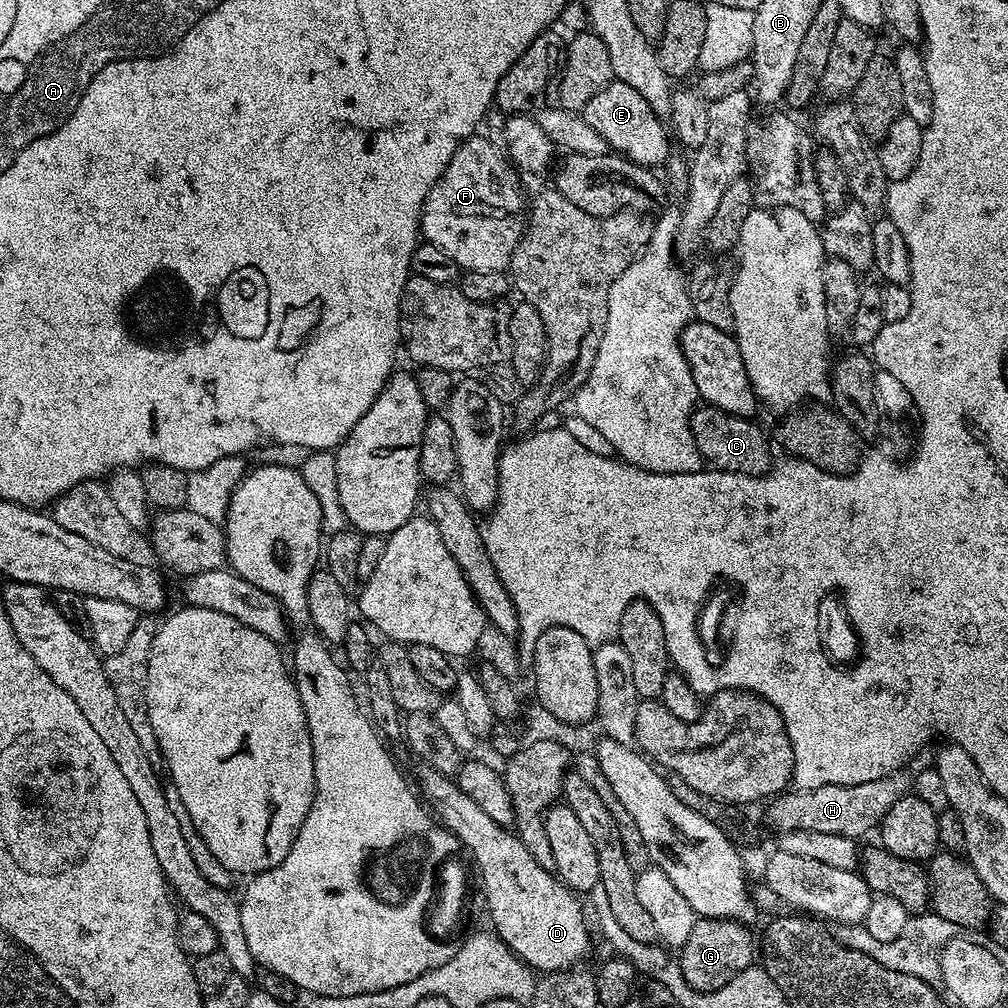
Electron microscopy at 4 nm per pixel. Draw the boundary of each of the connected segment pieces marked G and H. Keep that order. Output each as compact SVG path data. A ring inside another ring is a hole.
M697 919L694 930L690 930L690 938L678 950L678 959L682 978L695 992L713 992L725 988L742 970L753 967L758 956L758 940L752 937L747 923L739 920Z
M904 770L892 772L889 776L850 786L831 784L785 791L767 805L768 824L776 828L777 833L790 830L819 830L821 834L842 834L846 838L856 840L866 835L871 828L873 831L890 810L890 806L894 806L894 802L909 795L912 776L906 773Z

